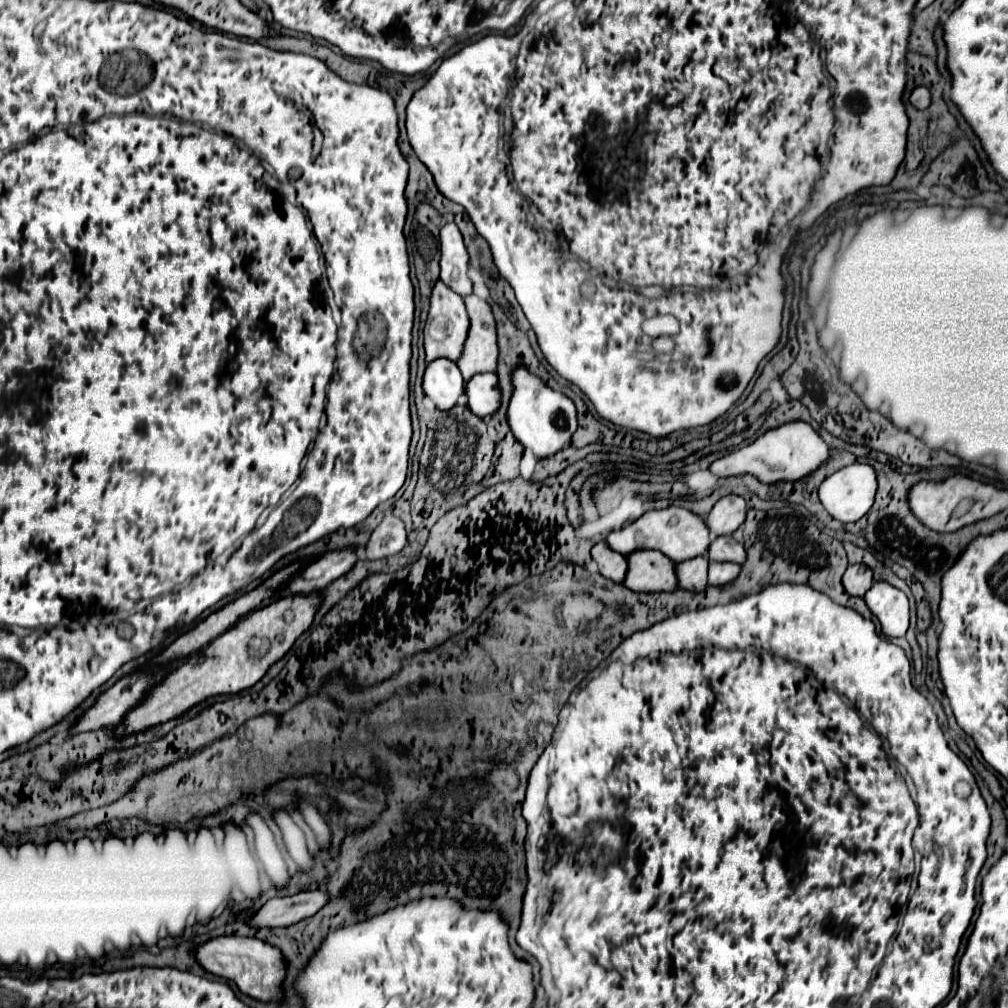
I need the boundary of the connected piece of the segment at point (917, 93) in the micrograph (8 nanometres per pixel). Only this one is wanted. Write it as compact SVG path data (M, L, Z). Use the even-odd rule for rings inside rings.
M916 87L914 93L910 95L910 101L912 101L912 105L916 109L926 109L930 105L930 99L932 99L932 95L930 95L930 91L926 87Z

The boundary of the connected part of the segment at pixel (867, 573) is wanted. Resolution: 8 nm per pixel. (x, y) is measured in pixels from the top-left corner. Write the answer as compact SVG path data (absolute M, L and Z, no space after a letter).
M850 565L842 577L842 585L852 597L864 597L872 587L872 569L866 565Z

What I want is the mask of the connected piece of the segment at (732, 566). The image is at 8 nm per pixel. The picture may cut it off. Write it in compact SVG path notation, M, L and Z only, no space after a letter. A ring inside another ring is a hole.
M710 563L710 573L708 573L708 583L710 585L726 585L734 581L740 575L740 565L736 563Z

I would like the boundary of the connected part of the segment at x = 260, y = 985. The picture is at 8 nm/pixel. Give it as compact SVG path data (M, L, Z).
M218 937L212 939L204 945L200 945L196 949L196 957L200 961L200 965L226 979L232 981L242 993L258 999L258 1001L274 1001L274 999L282 999L282 979L286 973L286 961L280 955L280 951L276 947L272 947L270 943L264 943L260 939L250 939L250 937Z

